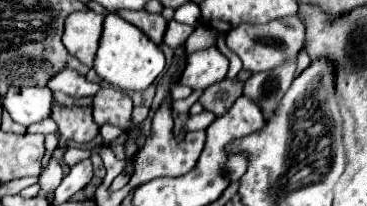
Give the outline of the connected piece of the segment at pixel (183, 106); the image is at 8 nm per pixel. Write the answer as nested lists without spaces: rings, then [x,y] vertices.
[[[193,91],[187,99],[181,99],[181,101],[173,101],[173,109],[177,111],[177,113],[189,113],[189,107],[195,103],[195,101],[199,101],[199,95],[201,95],[203,91]]]

